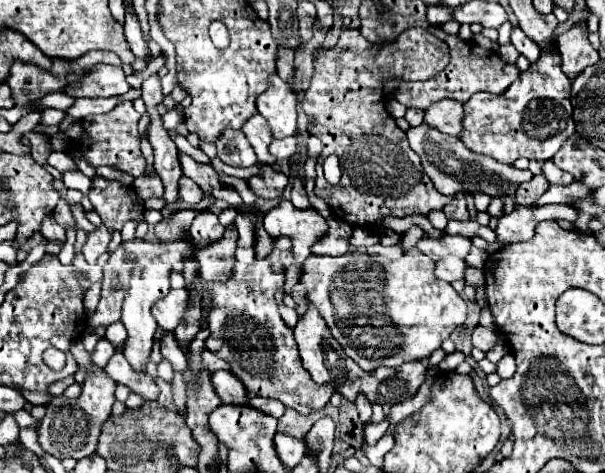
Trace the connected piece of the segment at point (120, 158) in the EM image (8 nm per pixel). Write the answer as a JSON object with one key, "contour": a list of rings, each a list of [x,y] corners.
{"contour":[[[123,101],[109,113],[89,115],[87,119],[81,121],[83,137],[75,143],[73,149],[77,149],[77,153],[81,153],[81,157],[85,157],[85,161],[93,167],[107,165],[123,173],[129,173],[133,177],[139,177],[143,175],[143,169],[145,169],[145,159],[139,149],[139,129],[137,129],[139,119],[141,115],[133,109],[131,101]]]}

